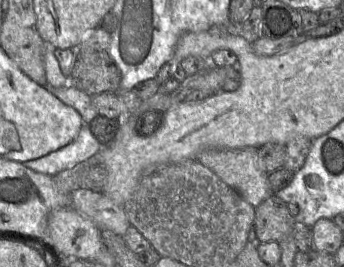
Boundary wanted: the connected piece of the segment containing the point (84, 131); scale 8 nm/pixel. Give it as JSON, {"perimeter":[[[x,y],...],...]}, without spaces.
{"perimeter":[[[83,124],[77,137],[71,143],[45,156],[22,164],[35,172],[54,176],[89,159],[98,153],[102,147],[103,145],[91,133],[89,125]]]}

